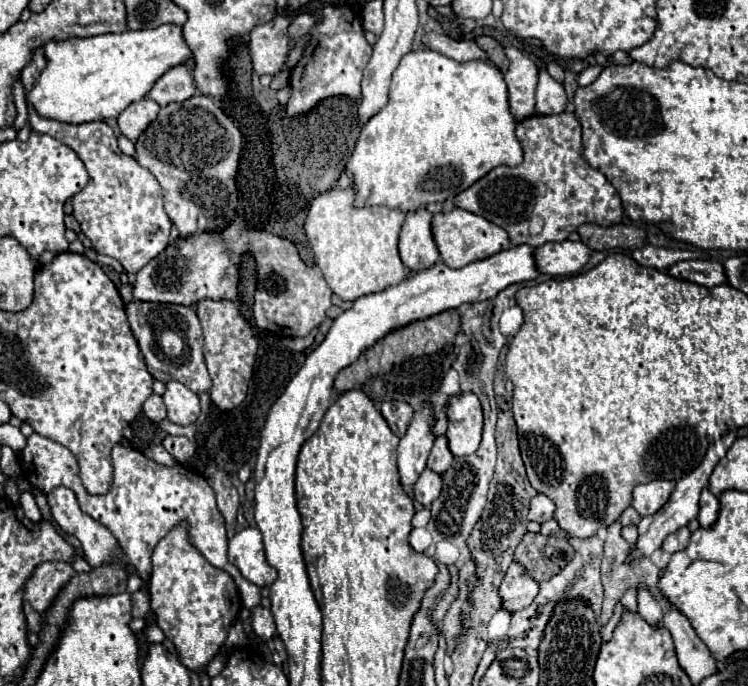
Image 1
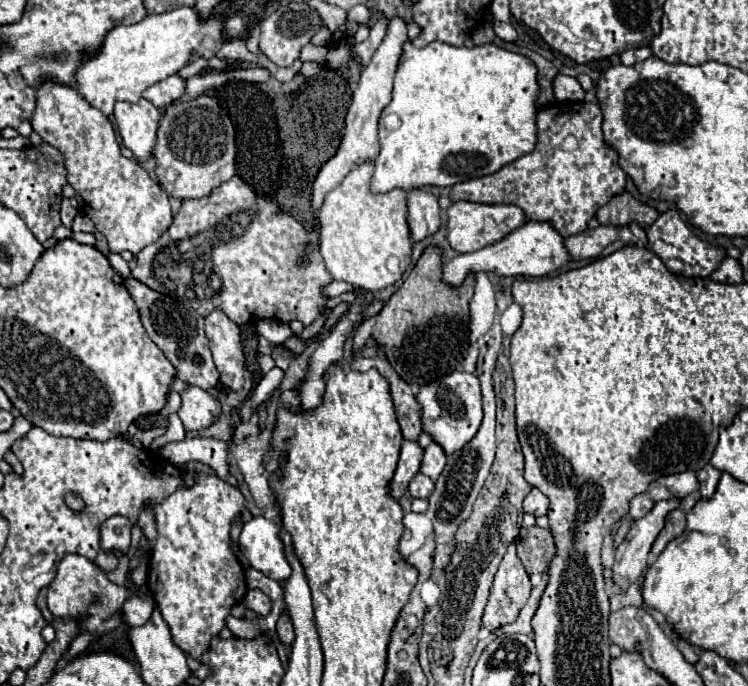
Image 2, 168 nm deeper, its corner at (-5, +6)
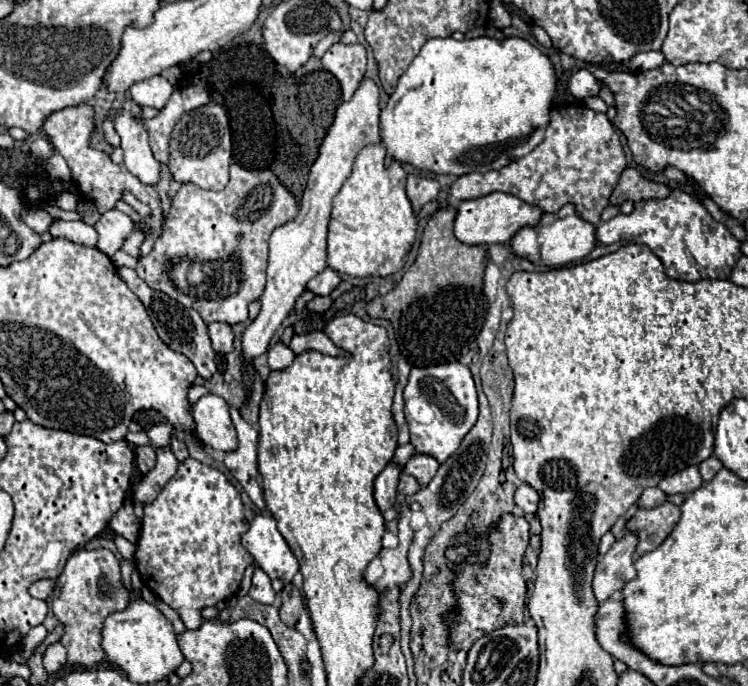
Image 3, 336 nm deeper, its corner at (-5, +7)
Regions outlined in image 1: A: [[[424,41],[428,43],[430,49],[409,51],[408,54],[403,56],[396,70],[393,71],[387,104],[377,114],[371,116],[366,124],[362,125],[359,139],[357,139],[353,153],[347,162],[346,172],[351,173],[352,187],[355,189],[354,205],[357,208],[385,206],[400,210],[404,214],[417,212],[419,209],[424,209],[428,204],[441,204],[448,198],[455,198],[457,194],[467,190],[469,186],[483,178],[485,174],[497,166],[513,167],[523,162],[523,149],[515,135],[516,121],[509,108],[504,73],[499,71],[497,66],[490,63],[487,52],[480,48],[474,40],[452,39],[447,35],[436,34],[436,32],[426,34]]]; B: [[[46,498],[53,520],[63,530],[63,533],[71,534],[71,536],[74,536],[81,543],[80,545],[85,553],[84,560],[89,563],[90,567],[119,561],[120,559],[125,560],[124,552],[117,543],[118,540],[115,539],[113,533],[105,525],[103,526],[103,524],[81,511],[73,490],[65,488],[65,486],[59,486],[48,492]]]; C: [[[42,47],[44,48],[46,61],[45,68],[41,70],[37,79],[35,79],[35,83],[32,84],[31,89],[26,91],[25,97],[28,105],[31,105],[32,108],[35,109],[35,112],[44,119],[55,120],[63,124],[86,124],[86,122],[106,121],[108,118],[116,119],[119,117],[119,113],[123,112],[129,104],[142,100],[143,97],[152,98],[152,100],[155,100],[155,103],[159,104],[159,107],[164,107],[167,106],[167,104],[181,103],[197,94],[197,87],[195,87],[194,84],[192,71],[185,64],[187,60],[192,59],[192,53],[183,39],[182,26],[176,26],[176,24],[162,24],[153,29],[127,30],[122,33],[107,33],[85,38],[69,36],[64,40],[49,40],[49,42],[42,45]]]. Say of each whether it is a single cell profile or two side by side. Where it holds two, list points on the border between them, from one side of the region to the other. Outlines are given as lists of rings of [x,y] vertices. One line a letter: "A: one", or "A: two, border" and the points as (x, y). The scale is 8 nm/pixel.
A: two, border (430, 49), (434, 49), (446, 57), (459, 62), (481, 59), (489, 63)
B: one
C: two, border (184, 63), (178, 63), (171, 67), (150, 88), (148, 96)

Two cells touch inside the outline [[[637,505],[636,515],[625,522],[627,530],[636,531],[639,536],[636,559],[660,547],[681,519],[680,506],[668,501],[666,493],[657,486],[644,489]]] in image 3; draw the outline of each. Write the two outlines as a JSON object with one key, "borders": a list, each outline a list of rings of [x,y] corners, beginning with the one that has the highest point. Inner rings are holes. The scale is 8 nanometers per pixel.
{"borders":[[[[650,487],[644,489],[644,492],[640,494],[640,498],[637,501],[637,505],[641,509],[656,509],[660,505],[667,501],[667,495],[660,489],[660,487]]],[[[668,500],[656,509],[638,508],[636,515],[625,522],[627,530],[636,531],[639,536],[635,558],[660,547],[680,519],[680,506],[673,505]]]]}

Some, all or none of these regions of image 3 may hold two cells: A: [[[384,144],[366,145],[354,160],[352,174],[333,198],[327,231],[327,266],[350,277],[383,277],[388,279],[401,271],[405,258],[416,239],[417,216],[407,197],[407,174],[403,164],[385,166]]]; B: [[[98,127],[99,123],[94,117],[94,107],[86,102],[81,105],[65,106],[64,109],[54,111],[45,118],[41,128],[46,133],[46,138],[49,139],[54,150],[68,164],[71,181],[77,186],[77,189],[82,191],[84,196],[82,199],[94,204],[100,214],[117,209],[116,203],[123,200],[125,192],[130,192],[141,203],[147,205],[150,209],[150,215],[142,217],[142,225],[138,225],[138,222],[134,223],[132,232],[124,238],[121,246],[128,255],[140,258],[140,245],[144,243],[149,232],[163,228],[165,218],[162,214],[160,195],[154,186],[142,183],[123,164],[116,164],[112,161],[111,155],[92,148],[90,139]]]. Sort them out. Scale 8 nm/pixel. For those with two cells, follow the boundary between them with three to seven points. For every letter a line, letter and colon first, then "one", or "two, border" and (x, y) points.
A: one
B: one

